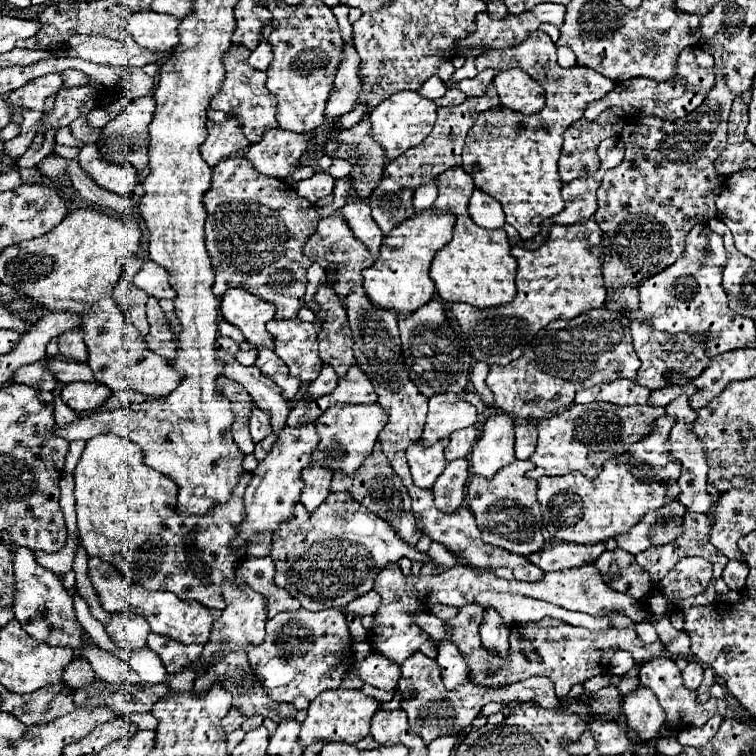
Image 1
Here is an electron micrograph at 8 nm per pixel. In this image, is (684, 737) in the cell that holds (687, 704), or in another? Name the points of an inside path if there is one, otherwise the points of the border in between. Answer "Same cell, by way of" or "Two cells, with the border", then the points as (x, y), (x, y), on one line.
Two cells, with the border (678, 731), (683, 731), (690, 727), (701, 727), (709, 718), (716, 715), (724, 717)

